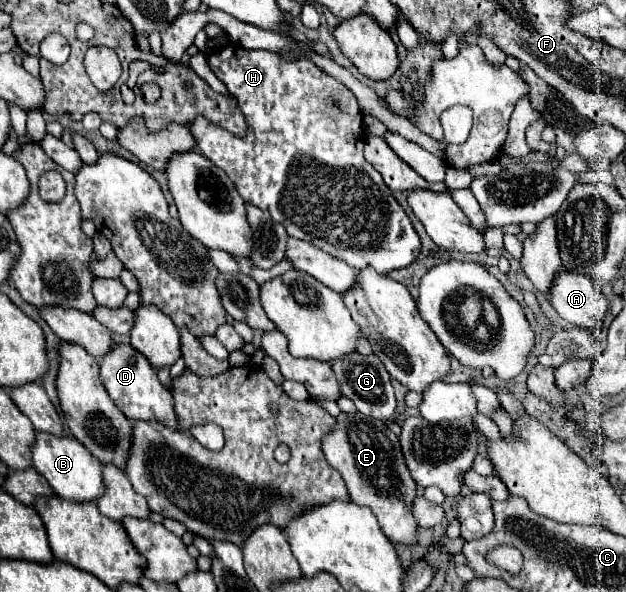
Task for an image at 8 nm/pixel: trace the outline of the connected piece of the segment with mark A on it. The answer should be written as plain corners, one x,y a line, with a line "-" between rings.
562,271
562,275
558,275
558,279
554,281
554,291
550,291
550,303
564,321
584,329
600,329
608,311
608,301
594,287
594,281
586,279
586,275
570,275
568,271

